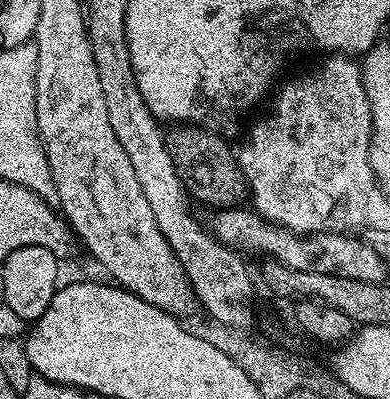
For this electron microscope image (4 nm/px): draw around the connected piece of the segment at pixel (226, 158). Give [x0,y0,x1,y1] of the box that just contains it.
[165,124,249,211]

